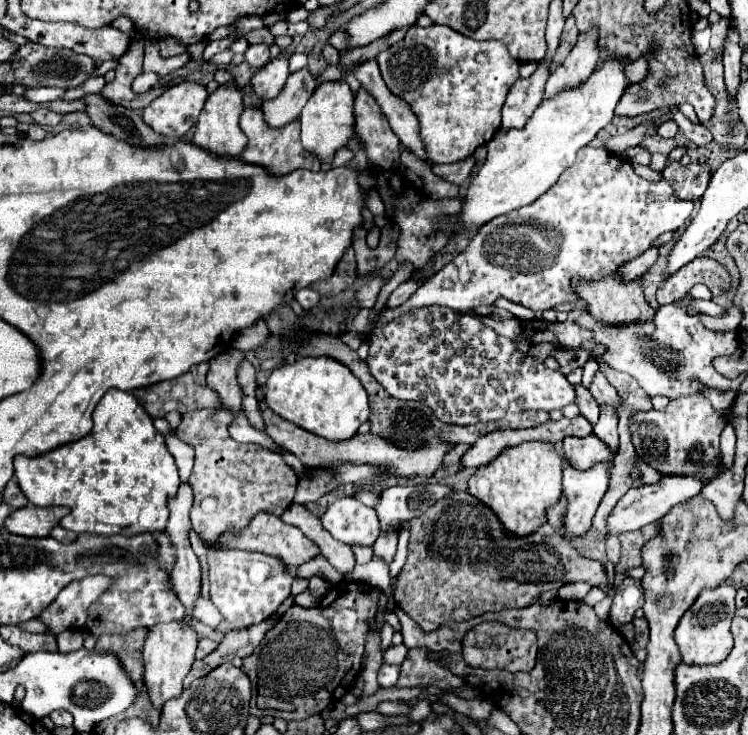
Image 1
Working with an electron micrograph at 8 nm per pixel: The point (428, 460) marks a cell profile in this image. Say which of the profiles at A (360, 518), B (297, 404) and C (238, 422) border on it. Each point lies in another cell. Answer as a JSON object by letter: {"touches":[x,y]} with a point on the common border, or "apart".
{"A":"apart","B":{"touches":[291,421]},"C":{"touches":[272,439]}}

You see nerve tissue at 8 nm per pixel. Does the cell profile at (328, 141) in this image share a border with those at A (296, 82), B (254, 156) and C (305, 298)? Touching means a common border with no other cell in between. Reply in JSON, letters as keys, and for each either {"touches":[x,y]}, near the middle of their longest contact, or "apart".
{"A":{"touches":[306,102]},"B":{"touches":[303,147]},"C":"apart"}

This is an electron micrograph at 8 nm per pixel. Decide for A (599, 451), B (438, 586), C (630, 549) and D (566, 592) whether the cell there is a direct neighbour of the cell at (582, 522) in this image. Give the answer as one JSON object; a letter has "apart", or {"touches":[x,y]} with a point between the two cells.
{"A":{"touches":[591,467]},"B":{"touches":[566,536]},"C":"apart","D":"apart"}

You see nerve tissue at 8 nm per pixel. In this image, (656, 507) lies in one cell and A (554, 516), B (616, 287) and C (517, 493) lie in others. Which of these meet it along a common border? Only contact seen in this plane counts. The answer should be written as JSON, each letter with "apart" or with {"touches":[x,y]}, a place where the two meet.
{"A":"apart","B":"apart","C":"apart"}

